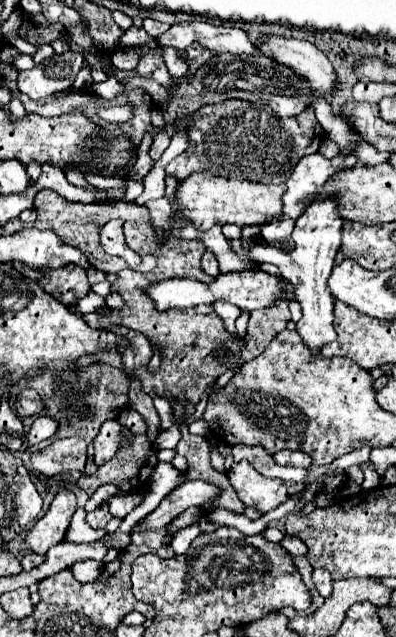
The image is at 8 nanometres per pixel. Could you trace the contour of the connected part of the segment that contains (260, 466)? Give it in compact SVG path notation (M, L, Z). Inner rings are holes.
M234 445L232 447L232 455L234 455L234 461L246 459L258 473L262 473L264 477L270 477L270 479L282 479L282 481L294 481L294 483L300 483L302 479L306 479L306 471L304 469L276 465L272 455L268 455L262 447Z

